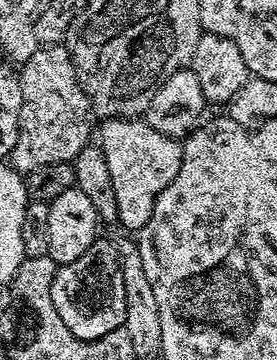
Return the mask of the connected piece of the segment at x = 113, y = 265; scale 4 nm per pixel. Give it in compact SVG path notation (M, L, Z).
M95 240L79 259L60 266L49 283L49 290L51 303L55 303L55 311L59 311L59 319L63 319L67 331L79 339L97 341L124 326L123 267L112 240Z

